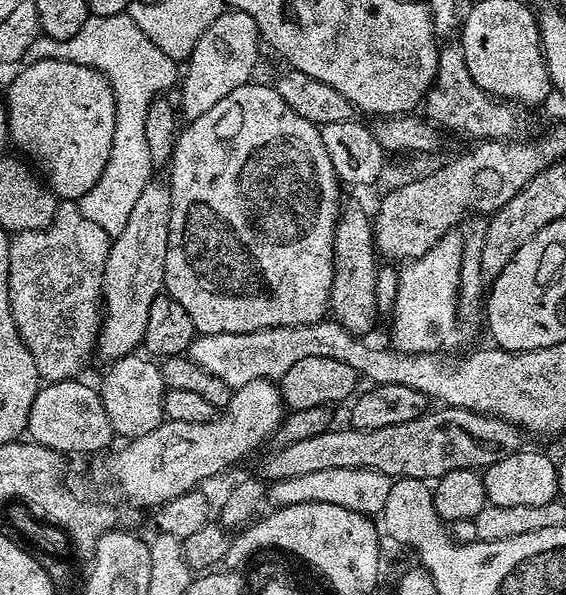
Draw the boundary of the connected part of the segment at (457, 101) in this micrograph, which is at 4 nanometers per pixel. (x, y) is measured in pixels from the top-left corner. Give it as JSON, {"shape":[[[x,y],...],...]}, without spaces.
{"shape":[[[444,44],[439,50],[439,66],[435,82],[427,90],[425,98],[426,120],[440,130],[448,129],[451,133],[464,133],[471,139],[501,141],[516,136],[519,129],[520,110],[514,104],[490,97],[477,83],[473,83],[473,75],[465,67],[463,50],[458,44]]]}

